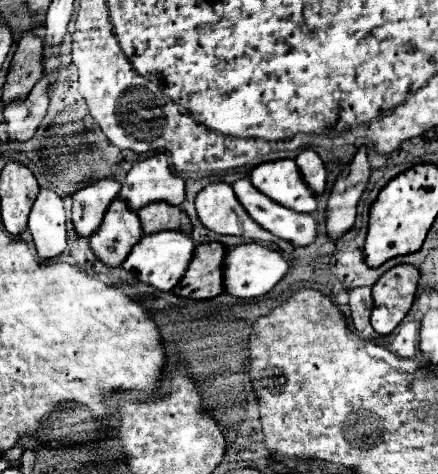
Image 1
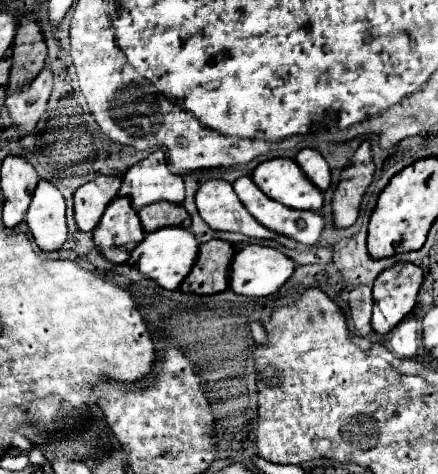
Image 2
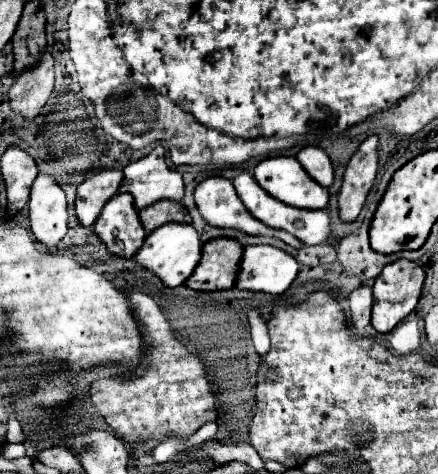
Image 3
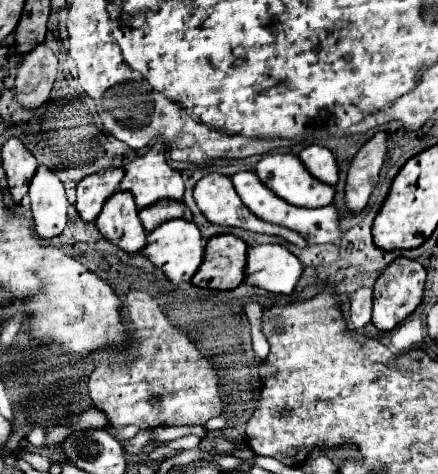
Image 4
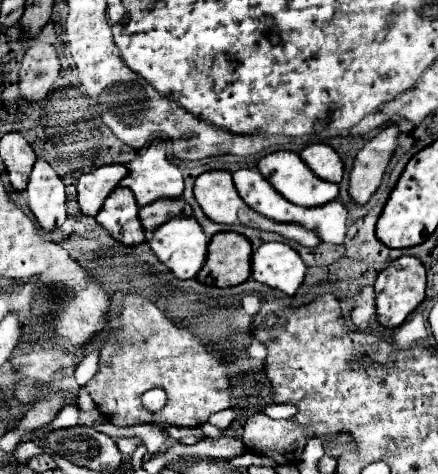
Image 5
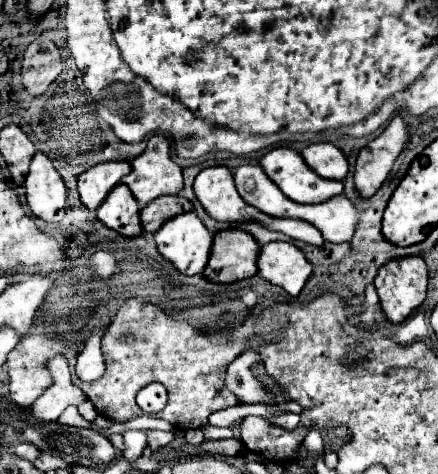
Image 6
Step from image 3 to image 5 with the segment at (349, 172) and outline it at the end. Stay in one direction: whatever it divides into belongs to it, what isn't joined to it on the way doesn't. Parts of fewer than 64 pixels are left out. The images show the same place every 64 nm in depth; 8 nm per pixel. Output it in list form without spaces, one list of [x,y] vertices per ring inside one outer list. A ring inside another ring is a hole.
[[[390,124],[378,136],[368,140],[364,148],[358,152],[354,168],[350,172],[350,196],[358,204],[366,204],[380,186],[382,176],[392,160],[392,154],[398,148],[398,138],[398,124]]]

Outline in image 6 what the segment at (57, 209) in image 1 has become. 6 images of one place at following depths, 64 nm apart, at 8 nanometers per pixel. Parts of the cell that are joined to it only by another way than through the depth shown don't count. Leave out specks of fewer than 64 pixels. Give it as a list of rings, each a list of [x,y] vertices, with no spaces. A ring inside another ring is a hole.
[[[36,152],[30,162],[30,172],[24,180],[26,202],[34,216],[46,222],[60,222],[64,218],[66,186],[44,152]]]

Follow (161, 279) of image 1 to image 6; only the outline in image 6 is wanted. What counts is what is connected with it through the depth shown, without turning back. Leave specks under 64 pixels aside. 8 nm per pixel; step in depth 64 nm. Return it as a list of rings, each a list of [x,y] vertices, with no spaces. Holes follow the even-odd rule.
[[[184,212],[168,220],[156,234],[160,254],[182,274],[194,276],[204,270],[210,258],[214,234],[204,226],[196,212]]]

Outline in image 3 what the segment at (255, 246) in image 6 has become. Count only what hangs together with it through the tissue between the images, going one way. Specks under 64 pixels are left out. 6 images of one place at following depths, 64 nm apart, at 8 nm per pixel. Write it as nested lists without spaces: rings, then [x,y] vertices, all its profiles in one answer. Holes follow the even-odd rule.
[[[214,238],[204,244],[196,272],[186,280],[194,290],[230,290],[236,286],[244,246],[234,238]]]

